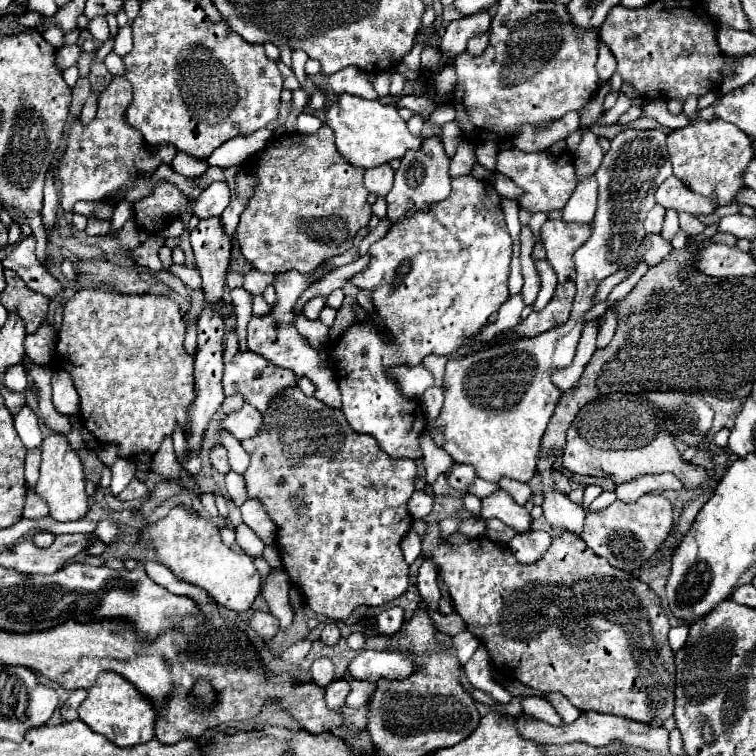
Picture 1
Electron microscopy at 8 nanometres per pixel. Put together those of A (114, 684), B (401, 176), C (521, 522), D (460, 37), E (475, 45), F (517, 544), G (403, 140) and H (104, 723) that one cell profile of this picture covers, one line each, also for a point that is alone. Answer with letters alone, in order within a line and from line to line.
A H
B
C
D
E
F
G

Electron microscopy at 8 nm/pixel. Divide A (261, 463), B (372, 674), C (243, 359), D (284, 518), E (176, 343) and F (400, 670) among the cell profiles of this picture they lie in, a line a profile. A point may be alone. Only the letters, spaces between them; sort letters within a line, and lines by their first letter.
A D
B F
C
E

